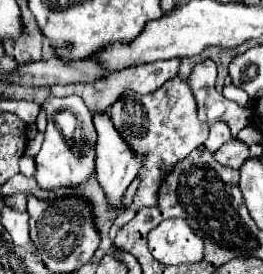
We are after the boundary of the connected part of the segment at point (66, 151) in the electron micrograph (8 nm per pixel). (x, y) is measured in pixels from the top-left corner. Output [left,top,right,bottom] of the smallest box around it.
[35,96,97,188]

